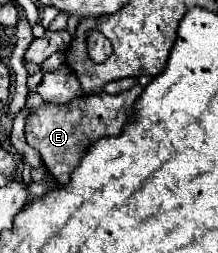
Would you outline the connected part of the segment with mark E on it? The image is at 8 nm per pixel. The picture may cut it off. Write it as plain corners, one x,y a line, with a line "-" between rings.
134,86
116,96
100,92
92,96
78,96
70,104
42,104
26,120
26,140
32,148
40,152
42,162
54,176
54,180
60,186
66,186
70,174
78,168
80,160
96,140
106,136
118,136
122,134
122,128
132,122
134,104
140,98
142,90
142,86

